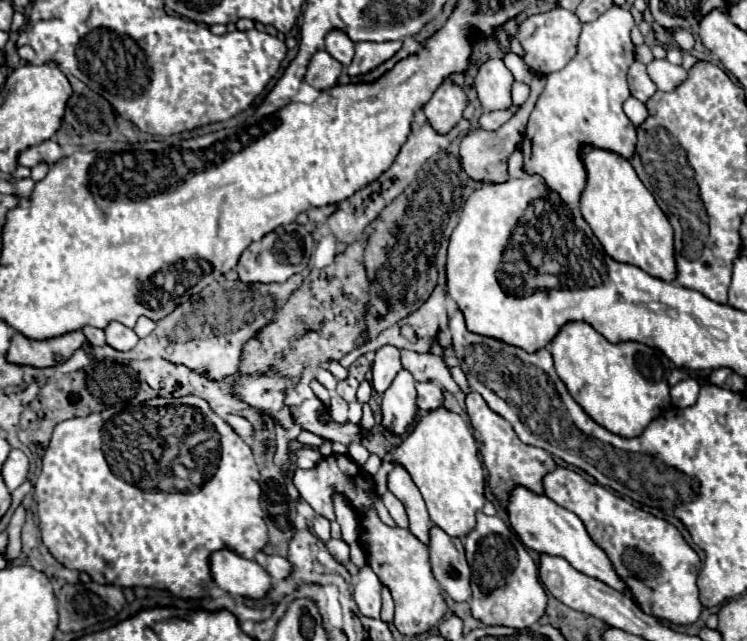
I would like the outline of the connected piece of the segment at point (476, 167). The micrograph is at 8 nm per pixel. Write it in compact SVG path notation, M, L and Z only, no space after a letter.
M533 90L531 98L515 112L515 116L505 122L505 126L501 126L499 130L495 132L487 132L487 130L473 130L469 132L467 136L463 136L463 142L461 142L461 166L463 170L467 172L469 178L473 180L479 180L479 182L491 182L491 184L501 184L501 182L507 182L509 180L509 172L507 172L507 162L509 162L509 156L513 154L515 150L515 144L523 140L523 132L525 132L525 124L527 124L527 118L531 114L531 108L535 104L535 96L537 96L539 90Z

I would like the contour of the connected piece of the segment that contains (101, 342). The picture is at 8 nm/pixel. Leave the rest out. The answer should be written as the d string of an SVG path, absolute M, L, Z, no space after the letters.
M85 326L81 330L87 338L87 342L91 342L93 346L105 346L105 332L99 330L99 328L91 328L91 326Z

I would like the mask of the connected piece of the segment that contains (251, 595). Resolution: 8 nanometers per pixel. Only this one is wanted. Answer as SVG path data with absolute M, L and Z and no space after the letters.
M231 550L213 552L211 574L221 590L249 600L261 600L273 586L267 570L263 570L255 560L241 558Z

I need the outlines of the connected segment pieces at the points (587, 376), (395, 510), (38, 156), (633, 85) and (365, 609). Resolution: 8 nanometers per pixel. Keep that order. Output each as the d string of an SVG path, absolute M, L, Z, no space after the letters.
M569 322L547 346L555 360L555 370L565 382L569 394L581 402L581 408L609 432L635 438L671 404L667 378L673 364L663 352L639 342L607 342L585 322Z
M389 490L381 496L381 500L383 500L383 504L387 506L387 510L389 510L391 518L397 522L397 526L407 528L407 514L405 514L405 508L403 508L401 500L399 500L395 494L391 494Z
M45 140L43 144L31 146L27 148L21 156L19 156L19 164L33 168L39 162L47 162L49 166L53 166L55 162L59 162L61 158L65 158L65 150L55 142L55 140Z
M635 60L631 66L629 66L629 74L627 74L627 80L629 80L629 88L631 88L631 94L641 100L641 102L647 102L655 92L657 92L657 86L653 84L653 80L649 78L649 74L645 72L645 64Z
M363 566L357 576L357 584L353 588L353 598L359 606L359 612L369 618L379 618L381 610L381 582L369 566Z

